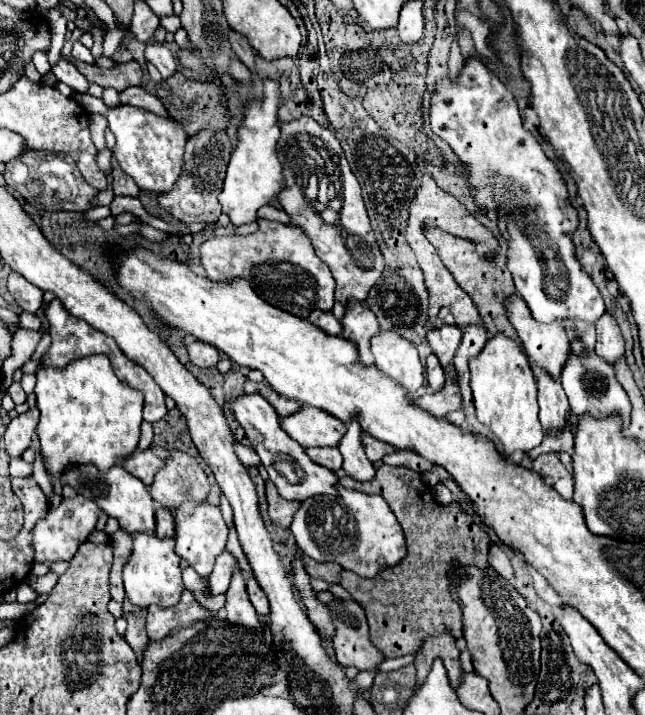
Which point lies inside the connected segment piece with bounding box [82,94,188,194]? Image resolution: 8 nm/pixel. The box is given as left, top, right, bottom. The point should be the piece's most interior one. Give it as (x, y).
(150, 149)

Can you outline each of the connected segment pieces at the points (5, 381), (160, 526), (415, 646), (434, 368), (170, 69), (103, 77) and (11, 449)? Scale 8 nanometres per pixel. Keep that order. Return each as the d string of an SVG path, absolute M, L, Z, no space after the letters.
M42 318L40 330L16 330L12 338L12 358L8 358L2 366L2 388L8 388L12 384L12 374L16 368L20 368L34 352L40 338L48 332L48 320Z
M166 508L156 510L156 536L158 538L172 538L174 536L174 518Z
M380 466L372 482L360 484L352 478L342 478L340 486L382 496L398 518L408 544L408 554L400 560L400 564L386 568L374 578L362 578L346 570L342 572L342 586L366 610L370 638L376 648L380 648L386 658L398 658L418 652L426 636L450 632L454 638L462 638L462 612L450 598L448 574L452 564L460 564L460 568L470 564L478 568L488 566L486 554L490 538L486 530L470 514L464 514L458 502L440 506L432 498L432 492L426 490L420 474L408 468Z
M430 354L426 358L426 378L428 378L428 386L434 392L444 386L444 380L446 380L444 378L444 370L442 370L442 366L440 366L440 362L438 362L438 358L434 354Z
M148 42L144 56L146 56L148 62L152 62L160 70L162 78L168 78L168 76L172 76L176 72L176 66L178 66L176 56L164 44Z
M72 56L66 58L66 60L74 62L76 68L88 78L88 82L94 82L94 84L98 84L102 88L114 88L114 90L122 92L128 86L140 84L140 80L142 80L142 70L140 70L140 64L136 60L130 60L126 64L116 64L112 70L78 62Z
M34 406L28 412L12 418L12 422L8 424L8 428L6 428L6 450L12 458L20 456L30 446L30 438L36 430L38 418L40 418L40 410Z

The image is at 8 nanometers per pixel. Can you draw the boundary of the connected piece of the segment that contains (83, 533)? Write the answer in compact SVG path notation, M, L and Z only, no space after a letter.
M76 496L72 500L62 500L58 508L50 508L48 516L36 524L34 534L34 562L52 564L58 560L72 560L78 546L88 540L88 534L94 530L98 520L98 506L84 496Z

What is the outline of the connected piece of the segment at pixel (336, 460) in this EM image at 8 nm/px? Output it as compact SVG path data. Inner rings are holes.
M308 448L306 454L320 466L332 468L334 472L338 472L342 468L342 454L338 448Z

